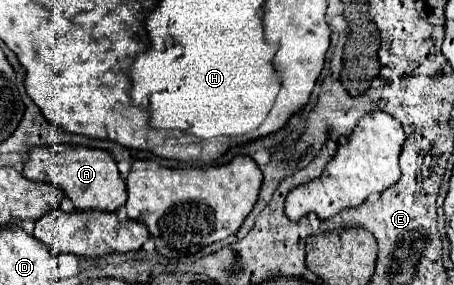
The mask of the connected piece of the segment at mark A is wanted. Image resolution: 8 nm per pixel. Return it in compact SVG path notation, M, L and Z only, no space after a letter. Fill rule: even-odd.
M80 145L58 147L34 147L28 153L22 175L30 181L50 183L58 187L68 199L72 199L78 211L108 211L114 213L126 203L126 183L118 173L116 161L108 151L88 149Z

